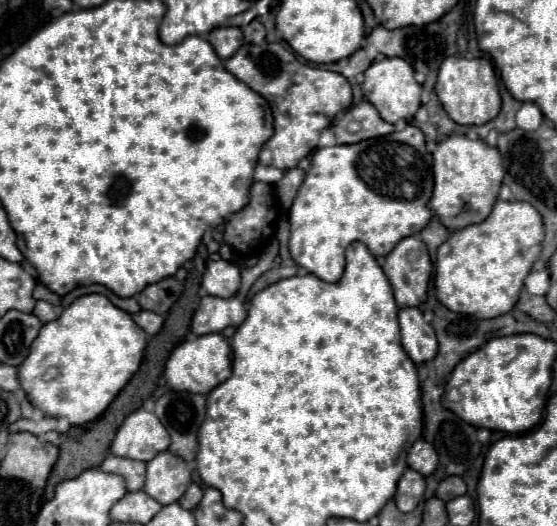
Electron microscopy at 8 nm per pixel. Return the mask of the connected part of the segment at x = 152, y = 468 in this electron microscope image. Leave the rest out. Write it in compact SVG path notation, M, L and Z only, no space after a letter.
M163 451L147 463L147 479L143 491L161 505L169 505L179 501L189 483L191 483L189 465L181 457Z

